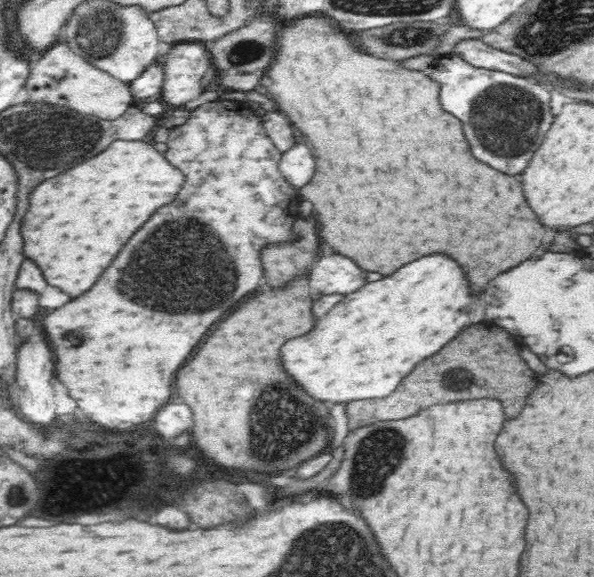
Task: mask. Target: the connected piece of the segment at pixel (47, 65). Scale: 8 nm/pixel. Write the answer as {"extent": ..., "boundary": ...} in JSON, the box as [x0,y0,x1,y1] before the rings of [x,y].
{"extent":[24,42,132,120],"boundary":[[[55,42],[48,47],[38,60],[30,63],[30,74],[24,89],[28,90],[28,101],[48,102],[70,106],[80,113],[92,114],[106,120],[115,119],[123,114],[127,106],[132,105],[129,85],[107,72],[92,66],[84,58],[74,54],[62,42]]]}

